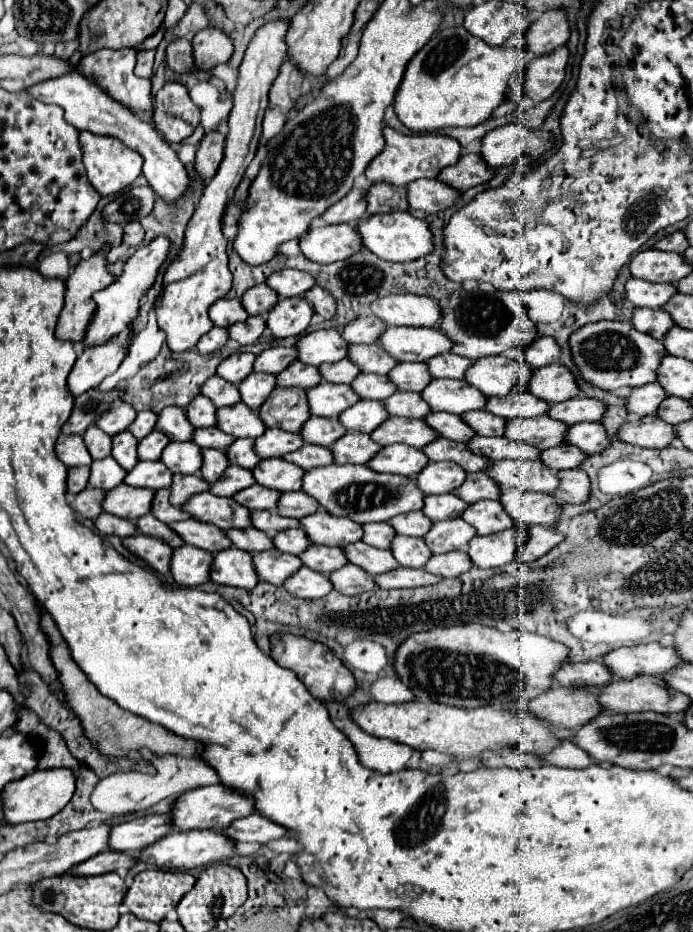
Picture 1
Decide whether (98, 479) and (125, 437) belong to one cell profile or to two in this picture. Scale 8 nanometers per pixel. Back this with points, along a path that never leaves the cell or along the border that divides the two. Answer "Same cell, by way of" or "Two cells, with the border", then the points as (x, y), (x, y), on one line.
Two cells, with the border (111, 456), (113, 456), (113, 459), (115, 459), (115, 461), (119, 463), (119, 465), (121, 465), (121, 467), (123, 467), (125, 471), (128, 472)

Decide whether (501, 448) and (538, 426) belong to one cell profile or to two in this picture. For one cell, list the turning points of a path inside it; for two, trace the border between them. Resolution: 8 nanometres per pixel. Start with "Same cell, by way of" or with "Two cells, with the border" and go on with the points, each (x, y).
Two cells, with the border (504, 436), (506, 436), (508, 440), (515, 440), (520, 441), (521, 443), (526, 443), (527, 445), (534, 445), (536, 448), (539, 448), (542, 452)

